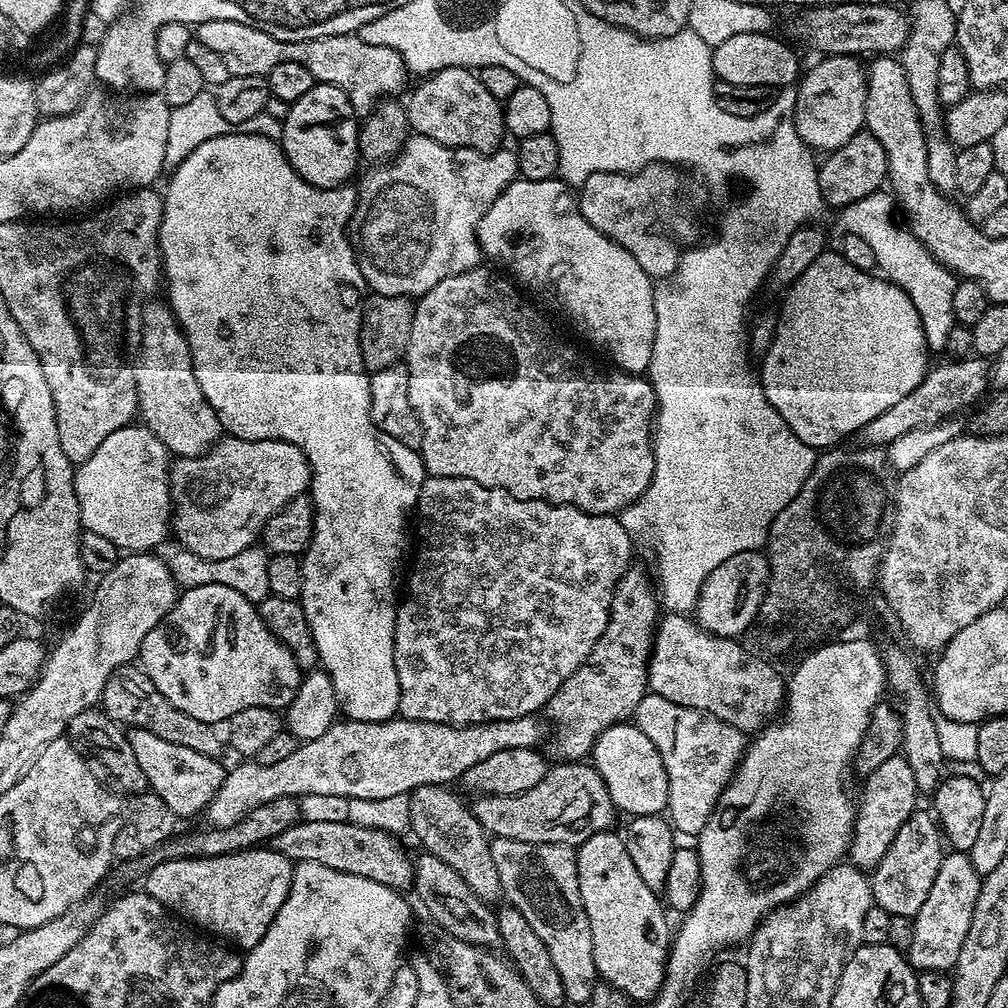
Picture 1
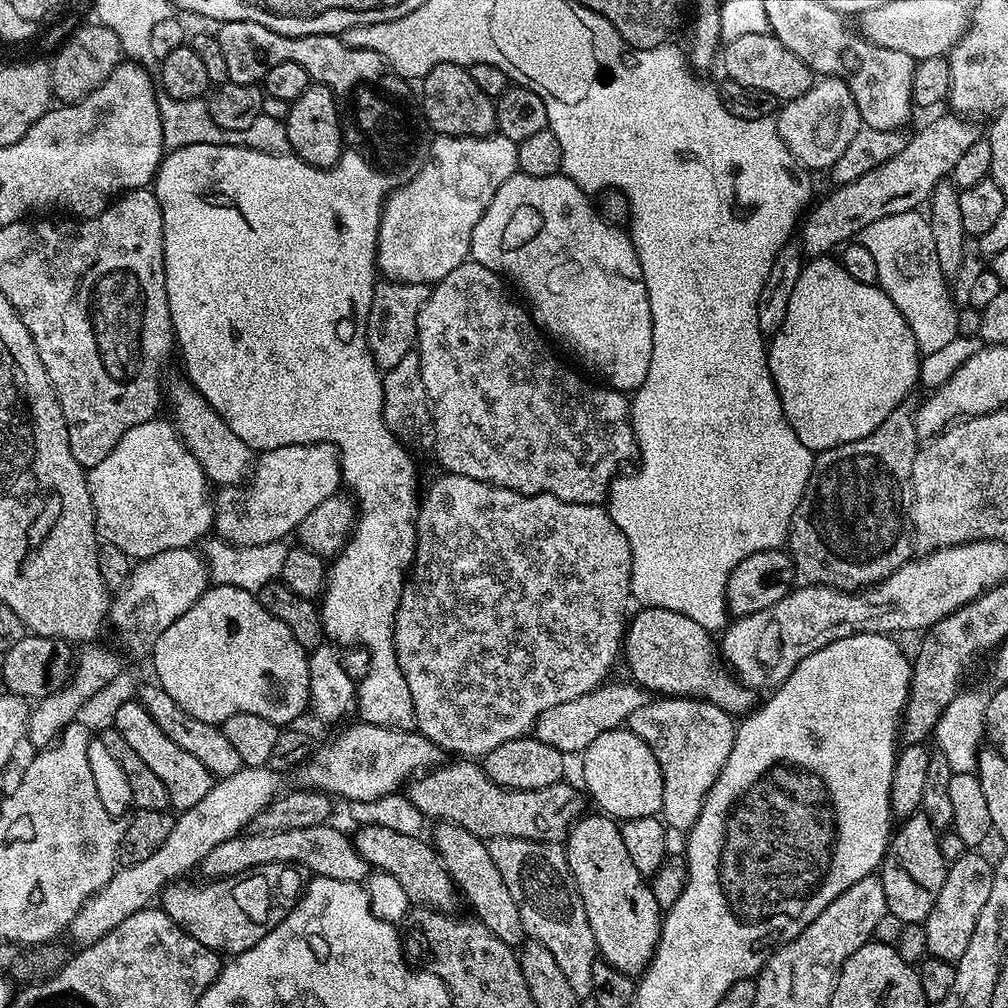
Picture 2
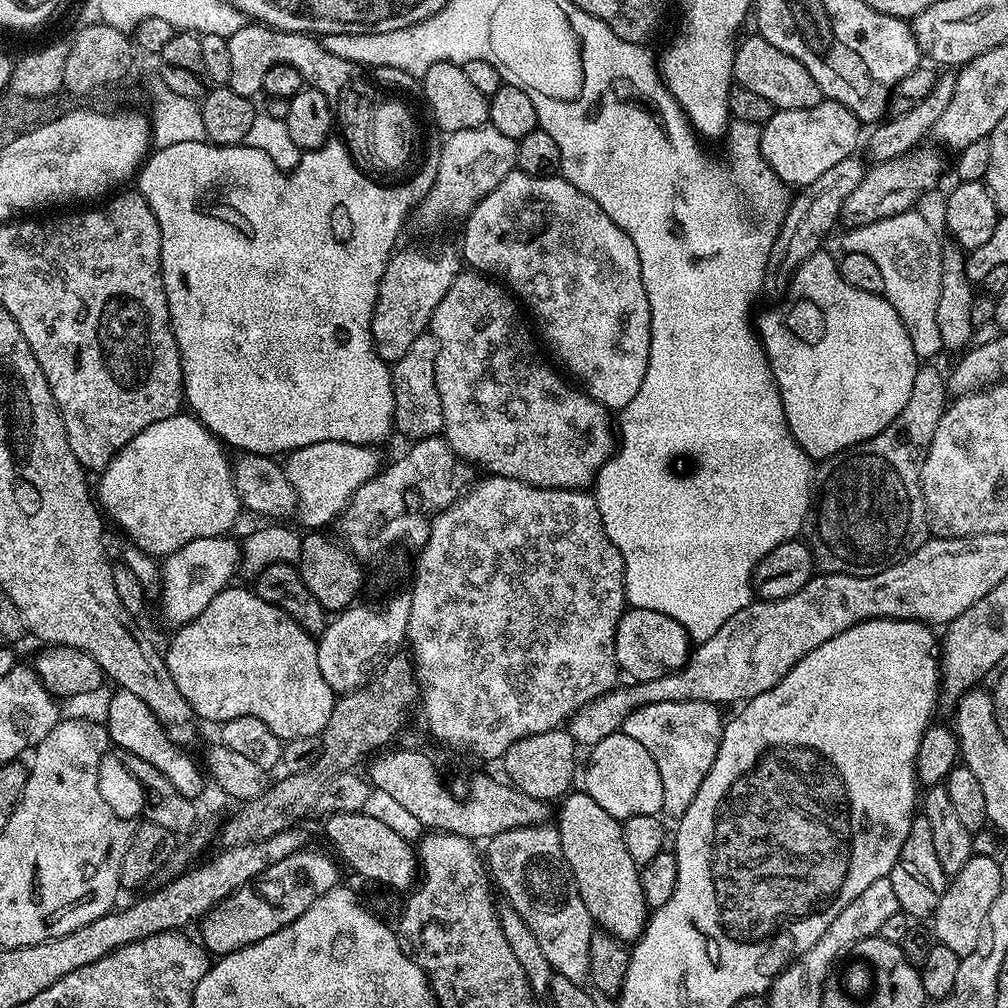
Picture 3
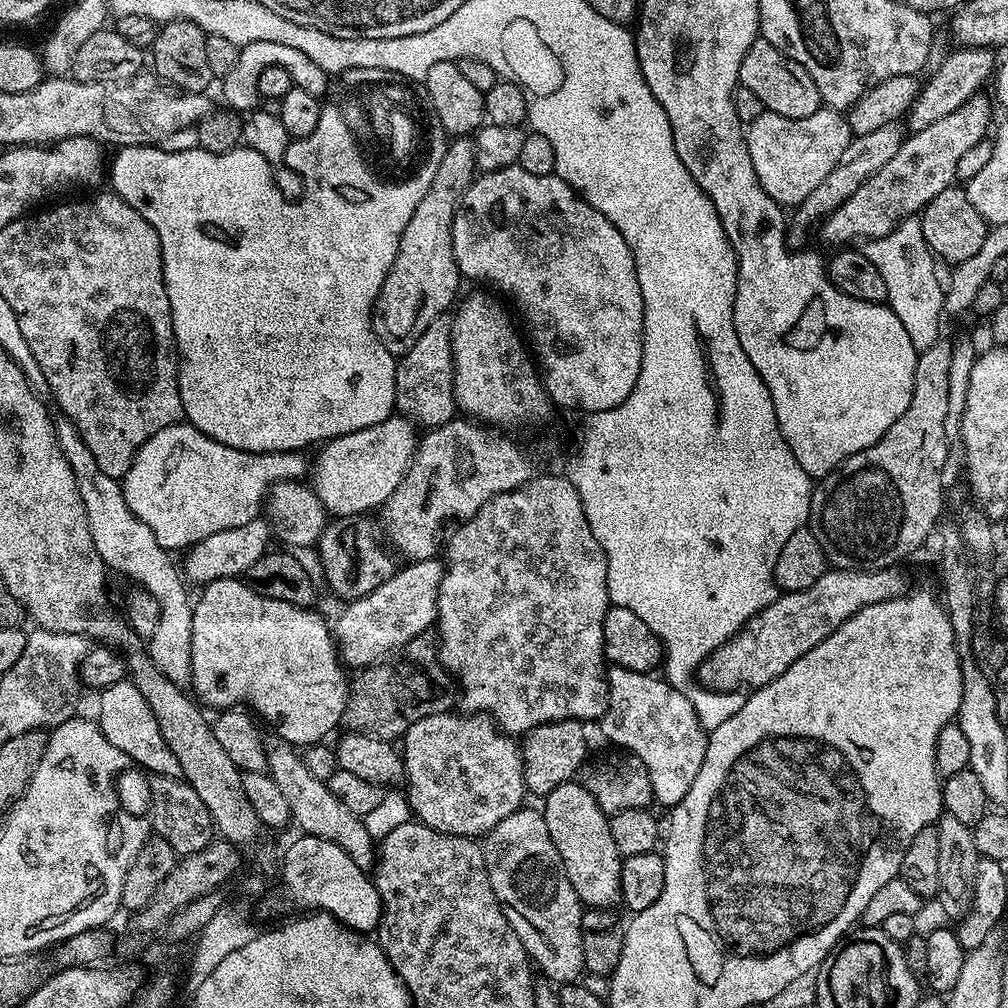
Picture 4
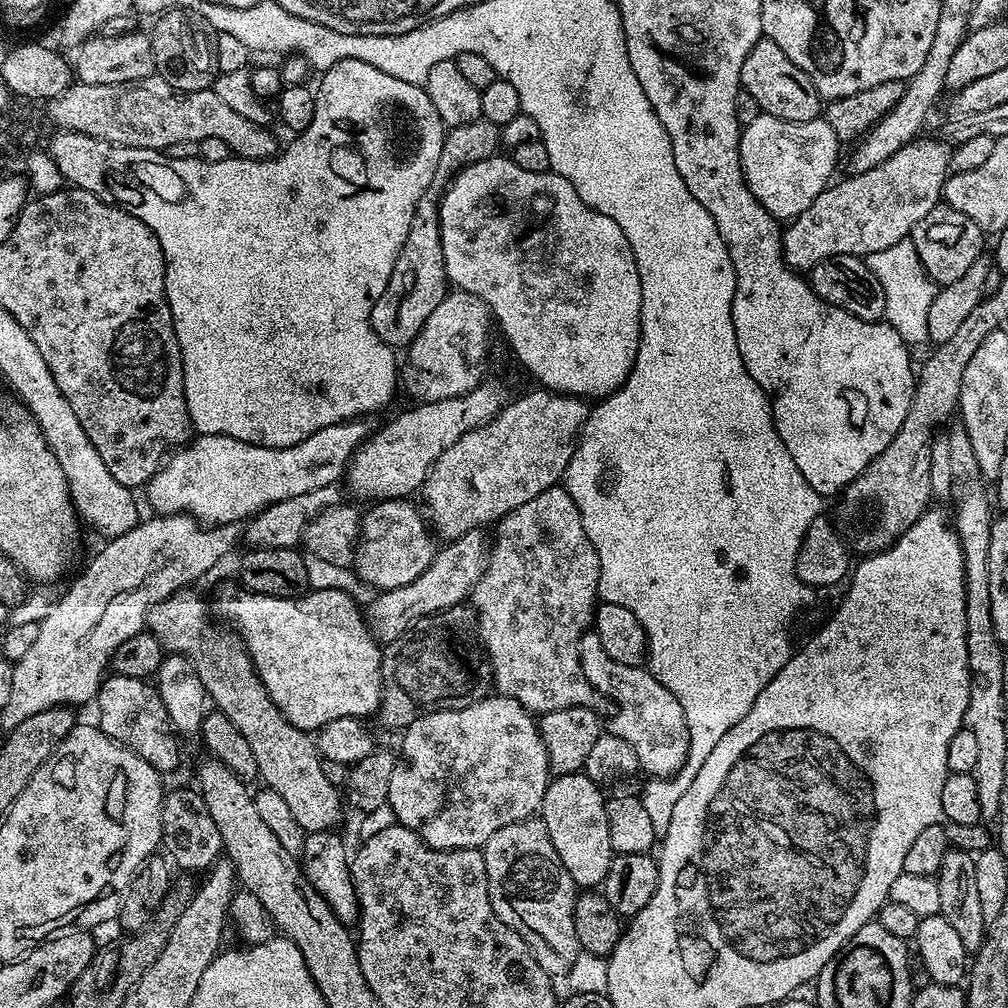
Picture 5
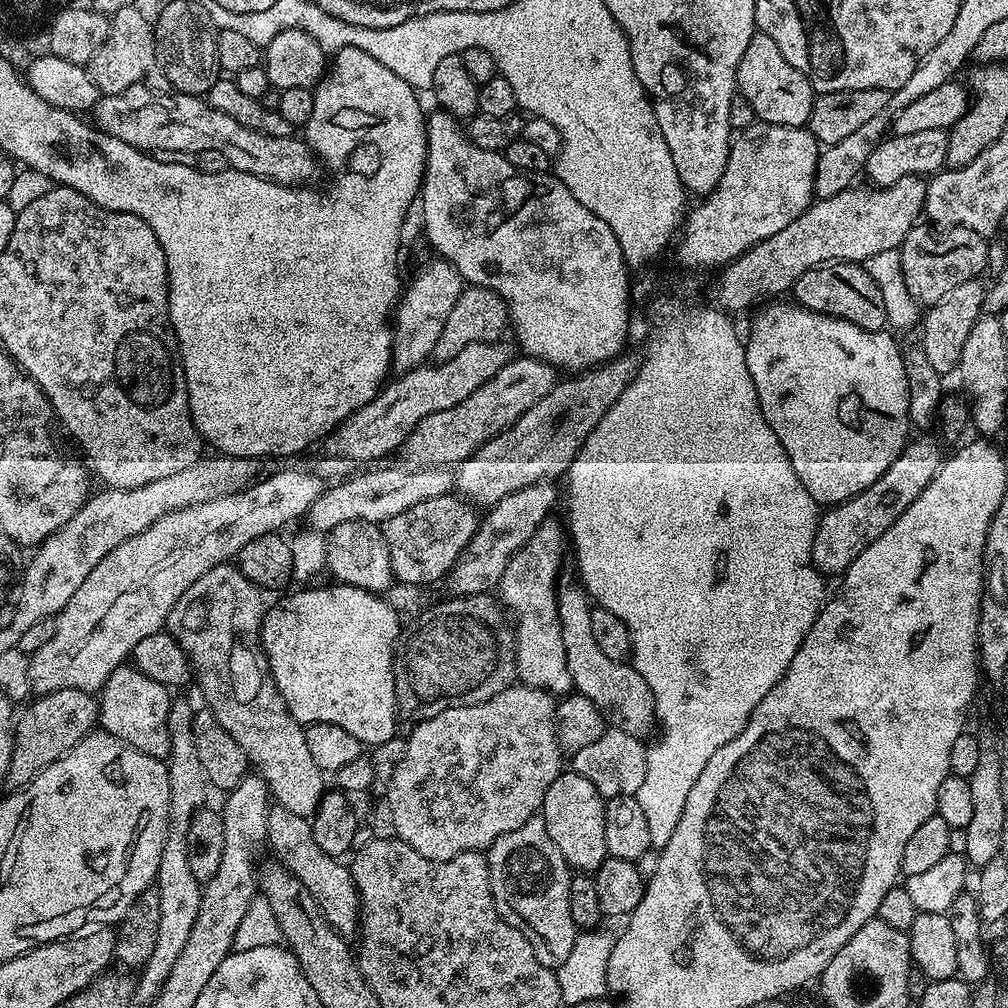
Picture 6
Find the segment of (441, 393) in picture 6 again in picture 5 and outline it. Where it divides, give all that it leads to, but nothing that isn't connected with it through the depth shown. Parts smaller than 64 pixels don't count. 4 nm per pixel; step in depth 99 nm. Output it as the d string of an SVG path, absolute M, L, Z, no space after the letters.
M364 418L344 420L340 424L326 426L310 434L310 438L285 448L254 446L238 442L238 438L229 436L197 435L191 442L175 449L167 457L166 463L148 481L146 493L148 492L148 500L152 503L151 511L156 514L193 516L205 526L239 525L240 520L247 521L262 509L269 508L271 504L277 504L286 498L298 498L298 494L310 494L311 491L336 484L347 473L352 456L368 439L370 435L368 423L369 421Z

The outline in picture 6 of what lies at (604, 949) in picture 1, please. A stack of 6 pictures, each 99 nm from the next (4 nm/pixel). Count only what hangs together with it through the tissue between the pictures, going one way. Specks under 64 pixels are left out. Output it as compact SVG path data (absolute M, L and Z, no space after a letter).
M571 770L561 771L558 778L546 790L542 815L546 830L558 846L558 854L568 863L569 869L580 874L592 874L602 862L608 859L606 850L606 818L604 817L605 797L594 790L594 785L582 774Z

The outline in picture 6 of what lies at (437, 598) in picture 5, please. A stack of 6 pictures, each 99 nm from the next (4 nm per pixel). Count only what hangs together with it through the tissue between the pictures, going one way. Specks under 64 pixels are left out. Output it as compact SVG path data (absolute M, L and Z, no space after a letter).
M545 482L526 486L514 494L506 494L506 498L502 498L502 502L494 505L491 511L481 519L480 525L476 527L474 538L468 543L468 549L464 551L463 556L446 577L446 584L453 588L456 596L476 596L479 592L491 593L499 585L502 574L510 560L514 558L514 554L518 550L522 550L522 546L526 546L526 542L530 542L530 538L536 533L538 526L542 526L542 522L553 515L552 507L556 504L556 486L555 483Z

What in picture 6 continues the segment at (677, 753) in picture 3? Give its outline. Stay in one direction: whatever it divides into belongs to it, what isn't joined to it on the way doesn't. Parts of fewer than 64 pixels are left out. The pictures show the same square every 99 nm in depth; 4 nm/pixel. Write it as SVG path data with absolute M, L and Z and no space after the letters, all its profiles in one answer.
M561 587L556 598L562 626L562 644L566 646L566 662L570 666L573 689L579 695L590 698L594 706L601 708L605 721L611 727L620 728L631 736L651 737L658 721L650 686L646 686L646 682L631 663L606 658L606 654L602 654L598 642L594 642L594 629L590 626L593 605L583 587L575 587Z

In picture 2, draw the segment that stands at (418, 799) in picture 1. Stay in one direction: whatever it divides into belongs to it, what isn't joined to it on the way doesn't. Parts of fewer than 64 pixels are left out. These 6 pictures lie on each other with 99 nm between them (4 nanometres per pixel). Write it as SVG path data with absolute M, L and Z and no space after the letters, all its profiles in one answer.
M440 822L435 825L436 833L430 836L436 853L440 855L440 861L444 863L444 869L452 875L456 883L459 895L468 899L472 907L471 915L494 934L494 938L502 938L502 942L513 946L523 945L526 939L522 914L518 914L518 902L514 902L514 894L510 894L510 886L502 878L502 870L494 866L494 858L490 858L490 850L487 843L479 836L470 834L470 830L464 830L460 824Z

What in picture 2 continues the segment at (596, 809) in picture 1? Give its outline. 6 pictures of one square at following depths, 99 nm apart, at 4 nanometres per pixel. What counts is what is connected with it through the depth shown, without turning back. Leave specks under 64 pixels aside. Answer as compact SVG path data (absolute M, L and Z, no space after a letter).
M468 758L453 761L453 764L444 762L431 772L417 775L407 785L407 798L429 821L460 824L464 830L470 830L470 834L485 842L494 838L556 842L585 815L585 793L569 782L542 786L542 790L515 792L498 786L498 782L491 780L479 763Z

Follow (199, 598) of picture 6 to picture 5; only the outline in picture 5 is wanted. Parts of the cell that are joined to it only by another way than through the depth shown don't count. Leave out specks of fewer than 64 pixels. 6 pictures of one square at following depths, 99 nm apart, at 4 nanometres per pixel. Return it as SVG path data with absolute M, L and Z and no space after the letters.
M188 590L152 604L148 611L147 631L158 638L165 649L185 656L195 666L215 711L226 714L226 718L238 726L238 734L242 734L250 745L254 762L258 762L259 779L264 780L263 787L274 790L274 794L286 801L298 826L302 826L308 834L335 829L335 824L340 820L342 792L322 771L322 757L316 750L315 739L294 727L282 710L274 706L262 678L252 665L243 640L235 631L219 632L212 625L214 616L209 601L207 604L198 593L192 591L196 590Z

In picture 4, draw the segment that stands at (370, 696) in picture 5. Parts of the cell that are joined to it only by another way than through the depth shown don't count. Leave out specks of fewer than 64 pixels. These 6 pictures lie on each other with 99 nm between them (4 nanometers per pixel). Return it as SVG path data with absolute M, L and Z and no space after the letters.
M240 578L215 580L203 585L201 592L204 593L195 597L192 610L191 691L215 710L232 710L245 700L247 707L287 744L307 746L327 741L328 735L341 727L350 687L350 676L336 651L329 621L327 624L312 608L299 608L290 606L290 602L278 602L278 598L266 598Z

